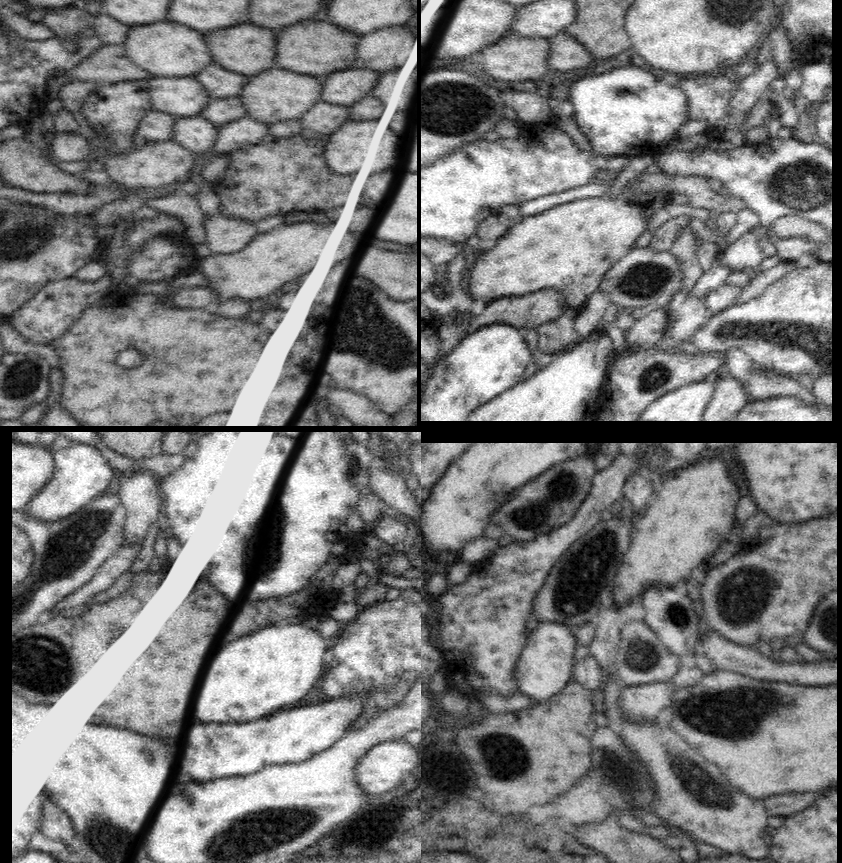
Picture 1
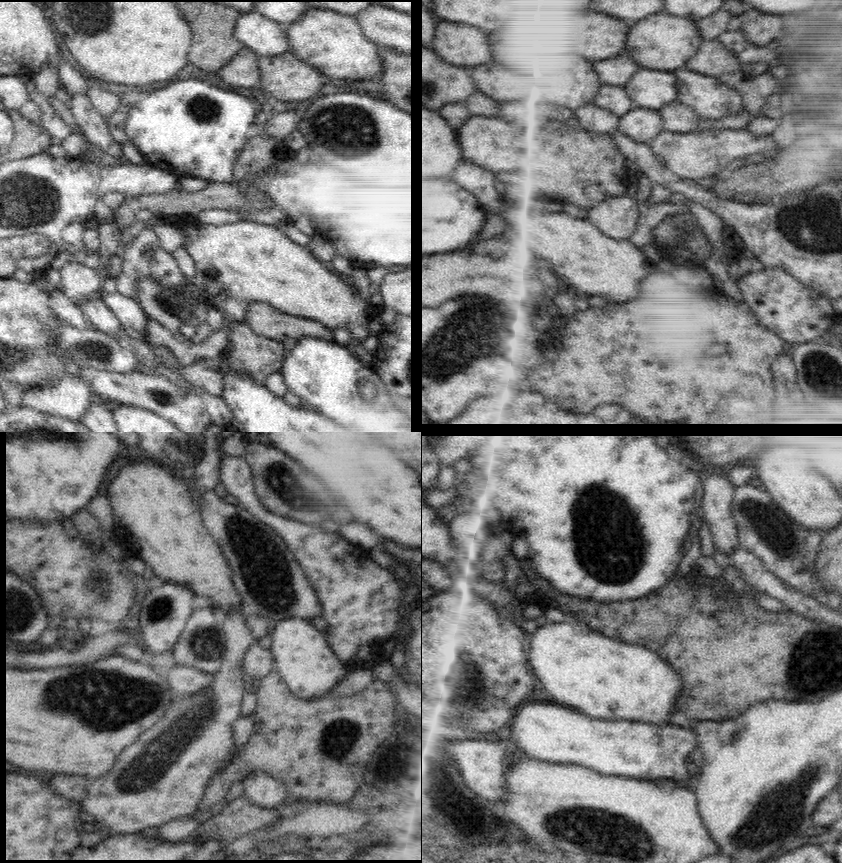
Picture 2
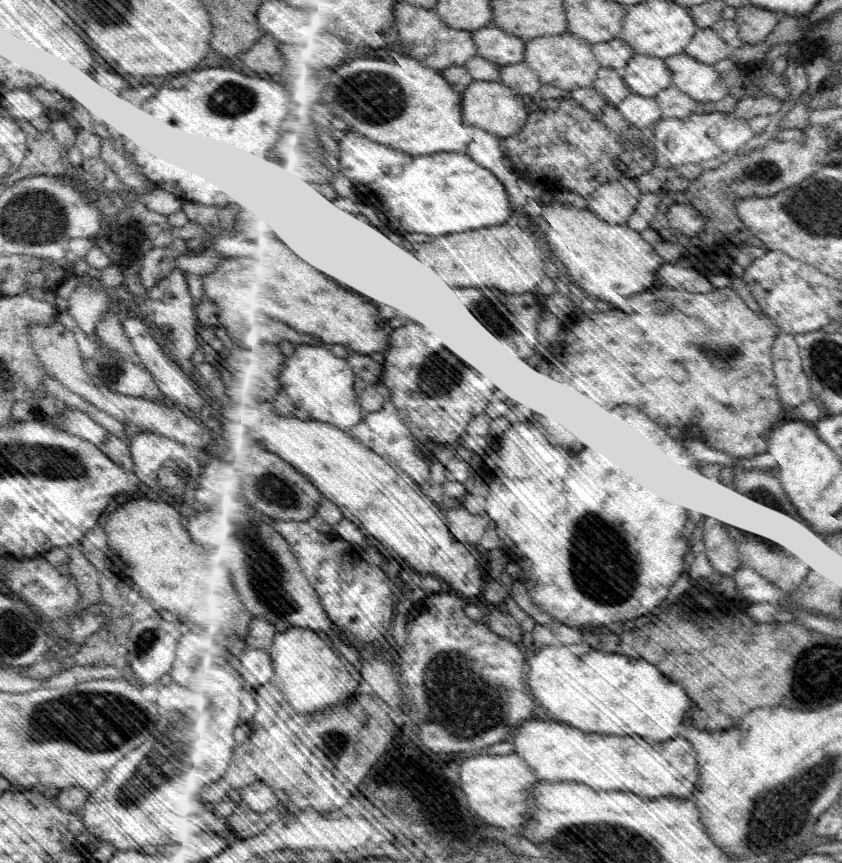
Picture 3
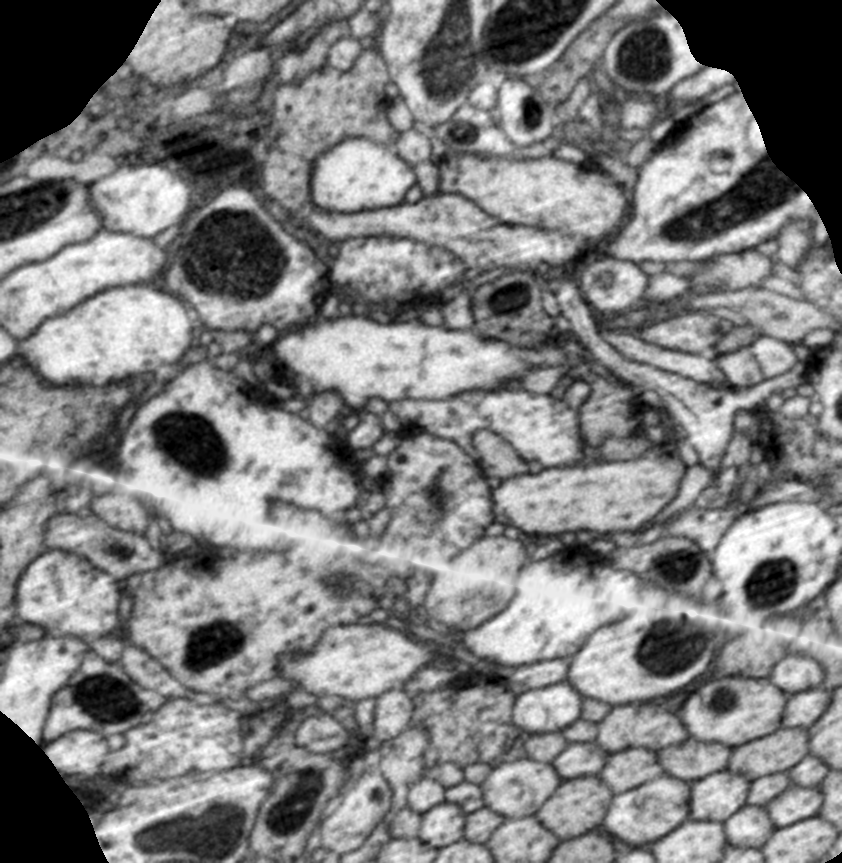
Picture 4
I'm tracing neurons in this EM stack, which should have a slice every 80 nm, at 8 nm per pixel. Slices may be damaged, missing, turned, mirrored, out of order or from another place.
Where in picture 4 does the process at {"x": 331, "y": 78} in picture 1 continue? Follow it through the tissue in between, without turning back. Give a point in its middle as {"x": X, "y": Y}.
{"x": 580, "y": 760}

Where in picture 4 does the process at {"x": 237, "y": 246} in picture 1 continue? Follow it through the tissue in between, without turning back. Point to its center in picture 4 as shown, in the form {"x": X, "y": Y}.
{"x": 393, "y": 708}

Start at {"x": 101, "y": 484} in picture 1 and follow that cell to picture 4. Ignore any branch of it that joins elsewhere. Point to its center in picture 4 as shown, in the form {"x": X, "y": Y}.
{"x": 63, "y": 591}

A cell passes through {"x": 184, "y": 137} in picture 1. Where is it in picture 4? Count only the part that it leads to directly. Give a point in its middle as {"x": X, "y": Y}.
{"x": 424, "y": 793}

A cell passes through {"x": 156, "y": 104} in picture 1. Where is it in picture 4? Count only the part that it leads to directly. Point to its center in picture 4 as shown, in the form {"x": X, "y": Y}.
{"x": 440, "y": 826}

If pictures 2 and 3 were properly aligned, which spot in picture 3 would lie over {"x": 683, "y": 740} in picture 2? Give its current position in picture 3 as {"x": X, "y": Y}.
{"x": 683, "y": 752}

